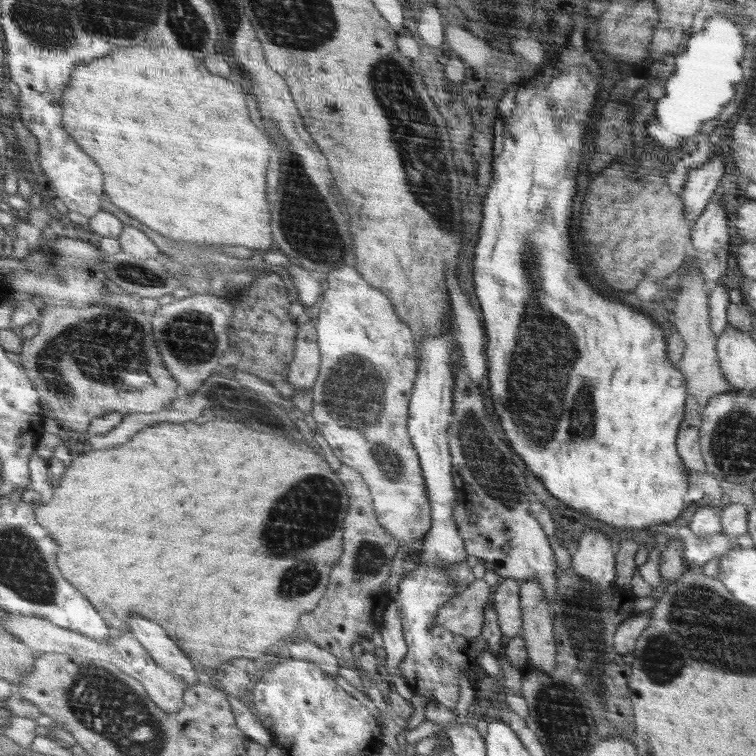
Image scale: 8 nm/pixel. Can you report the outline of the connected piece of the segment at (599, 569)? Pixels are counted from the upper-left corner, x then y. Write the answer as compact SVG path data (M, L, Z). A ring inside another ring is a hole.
M586 529L578 541L578 550L571 556L571 569L587 582L591 582L601 592L609 590L615 584L615 552L610 537L602 531Z

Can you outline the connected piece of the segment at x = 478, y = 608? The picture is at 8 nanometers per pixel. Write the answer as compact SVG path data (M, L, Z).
M475 578L441 608L436 622L467 639L476 638L483 630L484 611L492 594L493 588L483 578Z

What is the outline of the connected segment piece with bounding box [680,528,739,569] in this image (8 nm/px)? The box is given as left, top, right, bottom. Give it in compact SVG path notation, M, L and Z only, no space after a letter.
M688 528L680 531L682 542L684 543L683 558L688 569L700 569L706 562L712 559L722 558L730 550L735 549L737 540L727 538L727 534L719 532L714 536L698 536Z

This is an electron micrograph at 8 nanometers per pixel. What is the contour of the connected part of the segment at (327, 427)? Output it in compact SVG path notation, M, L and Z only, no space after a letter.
M344 265L336 270L331 270L328 273L327 281L329 287L326 292L323 293L323 302L320 306L317 322L315 327L317 330L317 343L319 346L321 363L319 366L319 375L315 380L314 386L311 388L312 400L310 405L310 414L314 417L317 430L320 430L320 434L326 438L328 446L332 449L334 456L339 461L343 462L346 466L353 468L356 472L359 472L363 477L363 480L368 486L370 486L372 497L374 498L374 509L376 513L381 516L379 518L380 524L383 525L396 540L401 540L402 544L413 543L418 539L422 539L423 536L430 530L431 527L431 508L428 502L426 485L424 485L424 475L420 472L420 462L418 462L418 453L414 451L412 441L408 438L408 432L406 432L406 420L408 420L408 404L410 404L410 390L412 390L412 384L416 380L416 352L414 352L414 344L412 344L412 332L410 328L398 320L397 314L394 314L392 310L393 306L390 304L390 300L386 298L386 295L377 288L368 284L362 277L362 274L354 266Z

